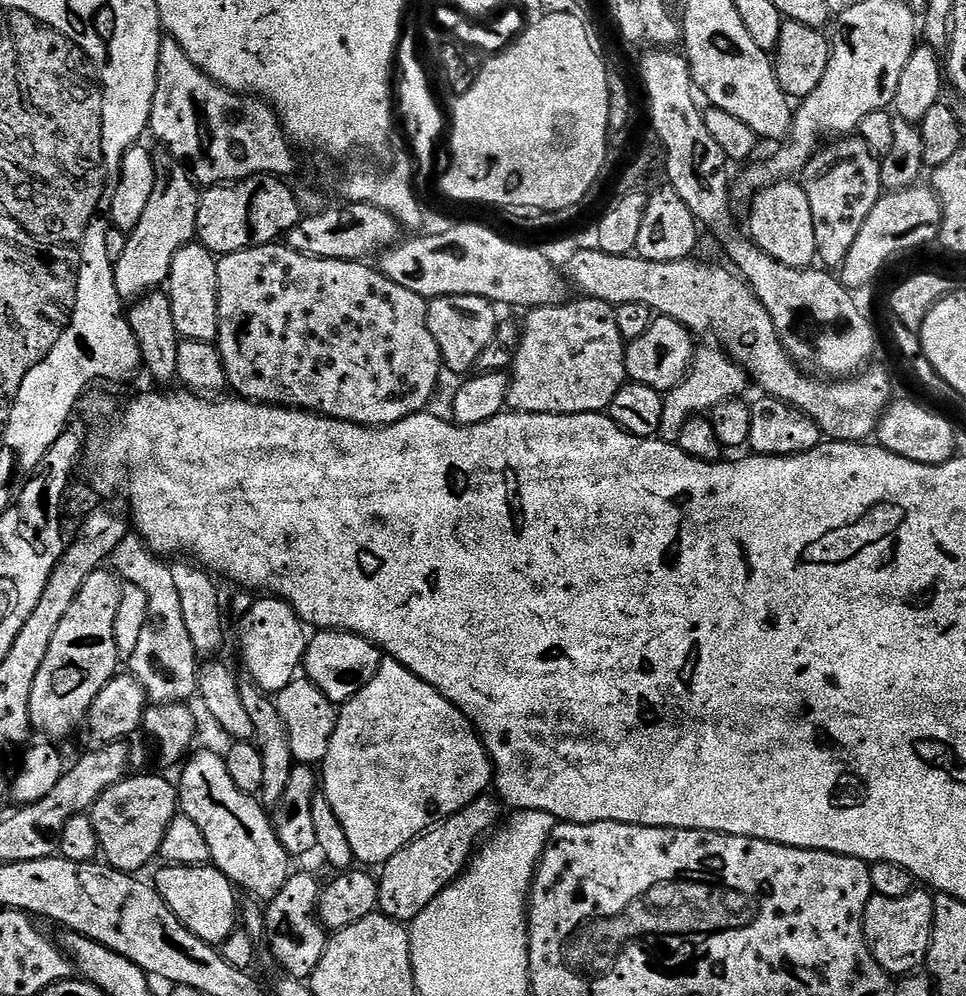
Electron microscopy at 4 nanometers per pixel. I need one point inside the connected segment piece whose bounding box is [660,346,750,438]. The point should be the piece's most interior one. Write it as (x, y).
(698, 394)

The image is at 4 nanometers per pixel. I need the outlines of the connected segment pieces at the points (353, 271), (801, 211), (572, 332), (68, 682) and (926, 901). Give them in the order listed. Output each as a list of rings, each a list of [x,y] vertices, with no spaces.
[[[284,242],[263,244],[219,257],[216,261],[220,319],[218,347],[228,379],[227,387],[233,388],[236,391],[233,393],[242,400],[257,404],[279,404],[281,408],[299,408],[305,412],[328,416],[332,420],[361,424],[367,428],[385,428],[394,422],[402,422],[402,418],[410,418],[425,411],[436,392],[436,383],[440,380],[440,372],[442,373],[438,342],[434,342],[434,334],[430,334],[428,325],[428,300],[414,294],[414,290],[405,290],[398,286],[398,282],[390,282],[390,278],[380,273],[379,267],[372,265],[371,268],[368,264],[370,263],[358,260],[327,260],[324,257],[304,256]]]
[[[800,182],[771,183],[761,187],[752,200],[752,213],[748,216],[748,228],[752,243],[770,254],[782,266],[811,268],[817,263],[814,242],[814,214],[810,214],[810,198]]]
[[[591,298],[569,299],[551,308],[533,308],[522,320],[520,345],[512,360],[508,381],[507,407],[526,414],[558,414],[573,416],[583,412],[604,412],[614,402],[614,394],[626,382],[628,371],[624,361],[626,342],[618,334],[616,310],[613,305]]]
[[[98,570],[82,582],[82,590],[70,602],[66,618],[58,622],[50,650],[42,658],[34,690],[30,690],[32,727],[52,742],[59,742],[88,718],[91,704],[118,672],[121,660],[115,645],[115,620],[120,610],[121,581],[111,571]]]
[[[913,890],[902,898],[873,895],[864,911],[864,937],[872,957],[896,978],[904,978],[925,967],[934,926],[934,896],[928,890]]]

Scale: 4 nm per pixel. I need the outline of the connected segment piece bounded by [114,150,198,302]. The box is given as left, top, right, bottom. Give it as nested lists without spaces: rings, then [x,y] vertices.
[[[157,151],[152,161],[156,177],[150,202],[146,202],[142,222],[138,222],[138,226],[127,233],[126,250],[122,250],[122,254],[114,261],[116,292],[124,302],[135,302],[148,293],[157,291],[168,279],[174,254],[178,254],[182,246],[196,240],[197,185],[188,169],[169,152]]]

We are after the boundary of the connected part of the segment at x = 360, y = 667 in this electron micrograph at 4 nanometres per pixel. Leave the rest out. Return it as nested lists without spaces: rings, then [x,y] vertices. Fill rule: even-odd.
[[[320,630],[315,635],[309,639],[308,649],[304,652],[303,675],[317,690],[322,694],[326,694],[326,698],[330,698],[333,704],[343,706],[347,700],[354,698],[368,685],[370,678],[374,678],[374,674],[378,674],[378,666],[382,659],[382,653],[376,645],[361,636],[355,636],[353,632]]]

